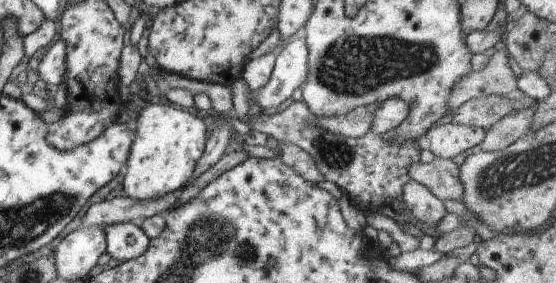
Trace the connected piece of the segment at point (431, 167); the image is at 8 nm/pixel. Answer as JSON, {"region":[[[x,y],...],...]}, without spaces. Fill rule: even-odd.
{"region":[[[435,160],[429,164],[412,164],[407,174],[410,180],[427,187],[441,202],[445,199],[461,201],[463,189],[457,161]]]}

